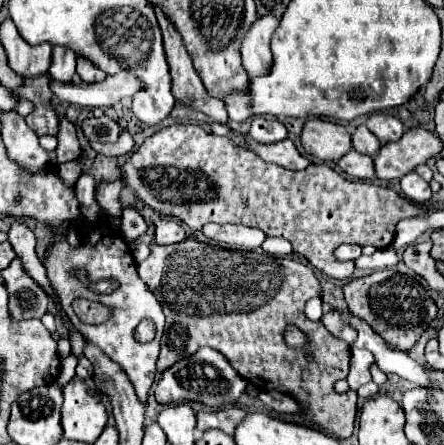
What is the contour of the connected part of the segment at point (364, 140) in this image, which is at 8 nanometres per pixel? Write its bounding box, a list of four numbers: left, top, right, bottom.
[353,125,381,157]

